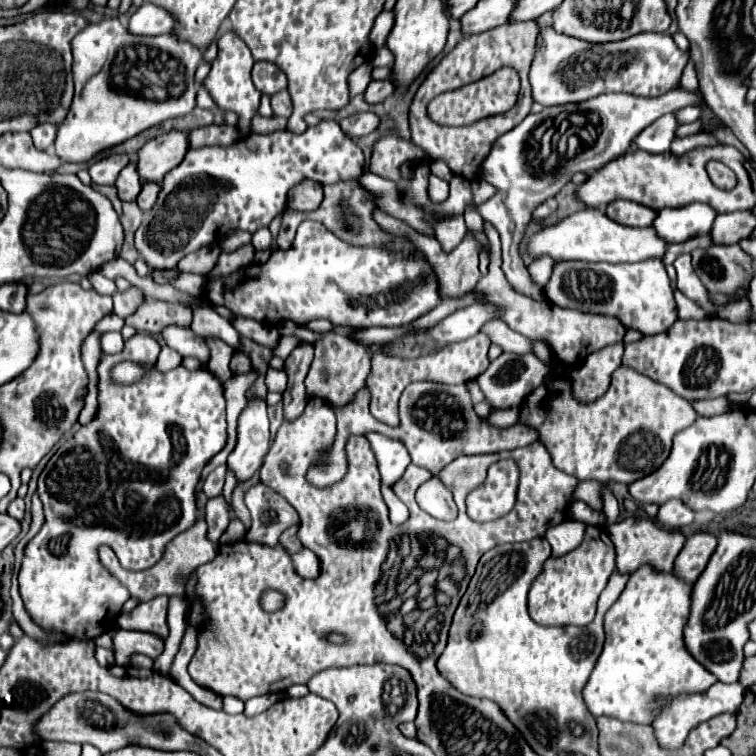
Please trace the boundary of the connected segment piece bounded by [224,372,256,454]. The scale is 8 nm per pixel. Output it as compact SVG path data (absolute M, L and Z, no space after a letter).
M248 372L248 374L240 374L240 376L232 376L230 380L224 382L224 398L226 398L226 422L228 422L228 440L226 440L226 452L228 454L234 448L236 442L236 422L238 422L238 414L242 412L242 408L246 406L246 390L248 386L254 382L256 374Z

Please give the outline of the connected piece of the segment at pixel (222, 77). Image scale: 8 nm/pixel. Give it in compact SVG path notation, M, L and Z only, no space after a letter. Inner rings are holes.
M226 32L218 38L218 56L212 62L212 70L206 76L206 80L202 82L202 86L208 90L208 94L212 96L212 100L224 108L224 110L232 110L238 114L238 130L240 130L240 140L244 140L244 136L250 136L250 122L252 118L258 114L260 108L260 92L256 90L256 86L250 80L250 70L252 70L254 58L248 50L248 46L244 44L242 38L238 38L234 32Z

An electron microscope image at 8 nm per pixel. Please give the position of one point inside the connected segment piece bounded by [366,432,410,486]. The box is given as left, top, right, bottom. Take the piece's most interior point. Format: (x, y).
(391, 454)

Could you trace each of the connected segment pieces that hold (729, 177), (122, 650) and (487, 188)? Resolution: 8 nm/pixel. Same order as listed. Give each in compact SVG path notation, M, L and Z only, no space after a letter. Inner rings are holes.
M710 162L706 166L710 180L714 182L714 186L728 190L736 185L737 180L735 174L729 168L726 168L722 162Z
M118 630L114 636L114 656L118 666L130 666L130 658L134 654L150 656L152 660L158 658L162 652L162 638L154 636L152 632L138 632L138 630Z
M474 180L472 182L472 194L474 194L474 204L482 204L494 196L494 186L486 184L484 180Z

